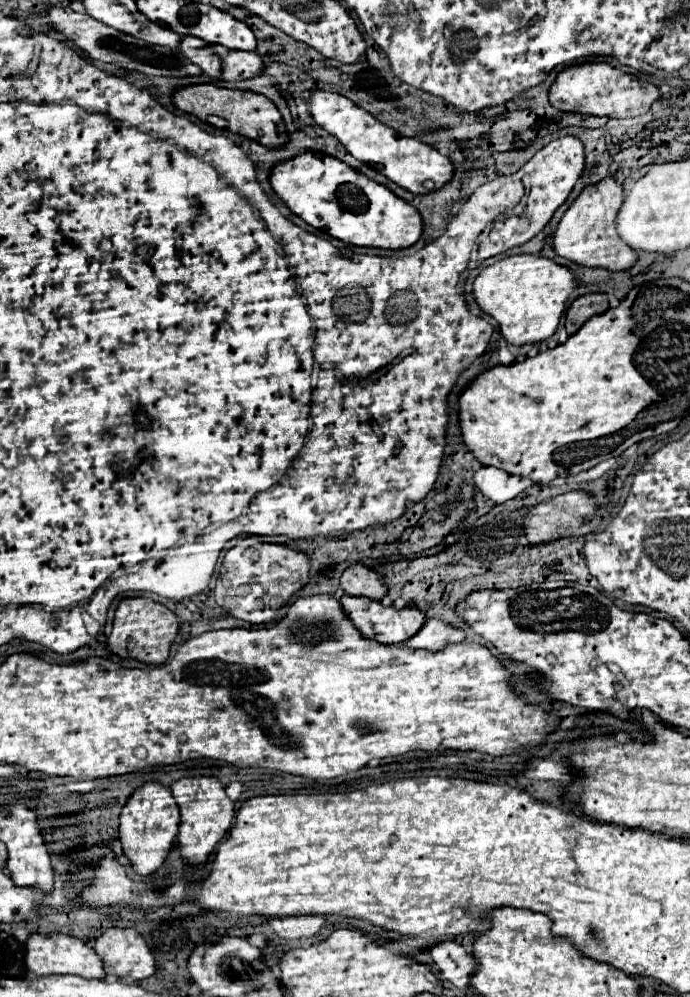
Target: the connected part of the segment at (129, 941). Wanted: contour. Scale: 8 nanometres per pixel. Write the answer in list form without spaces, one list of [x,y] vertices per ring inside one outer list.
[[[111,927],[97,937],[93,949],[101,957],[107,975],[133,977],[139,981],[155,973],[155,959],[135,929]]]

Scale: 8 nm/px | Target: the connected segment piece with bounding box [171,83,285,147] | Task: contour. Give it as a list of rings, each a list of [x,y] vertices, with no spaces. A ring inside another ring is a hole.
[[[201,83],[201,85],[189,85],[189,87],[175,89],[171,95],[171,101],[177,109],[195,115],[201,121],[205,121],[207,115],[219,115],[225,121],[229,121],[229,129],[233,133],[255,139],[257,143],[265,147],[277,147],[285,143],[285,127],[281,125],[281,113],[277,113],[277,107],[265,95],[259,95],[253,91],[223,89],[213,83]]]

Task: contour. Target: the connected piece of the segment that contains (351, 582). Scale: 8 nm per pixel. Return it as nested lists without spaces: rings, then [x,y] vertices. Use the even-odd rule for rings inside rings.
[[[351,565],[341,575],[341,589],[345,595],[357,595],[367,599],[383,599],[387,593],[387,585],[381,575],[365,565]]]

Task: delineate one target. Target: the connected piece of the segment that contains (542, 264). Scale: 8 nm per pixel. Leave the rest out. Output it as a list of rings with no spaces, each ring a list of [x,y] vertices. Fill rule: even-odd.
[[[509,255],[485,267],[473,283],[473,295],[479,307],[493,315],[507,343],[525,345],[549,339],[565,311],[565,301],[579,285],[579,279],[569,267],[557,265],[541,255]]]

